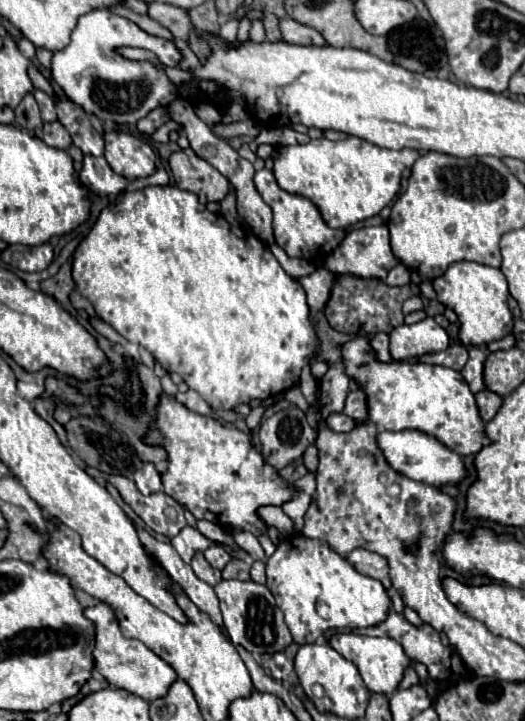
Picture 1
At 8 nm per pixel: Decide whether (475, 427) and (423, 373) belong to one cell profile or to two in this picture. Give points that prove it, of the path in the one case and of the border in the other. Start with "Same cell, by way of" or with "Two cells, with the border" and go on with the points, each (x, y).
Same cell, by way of (477, 426), (468, 415), (451, 396), (436, 392)

